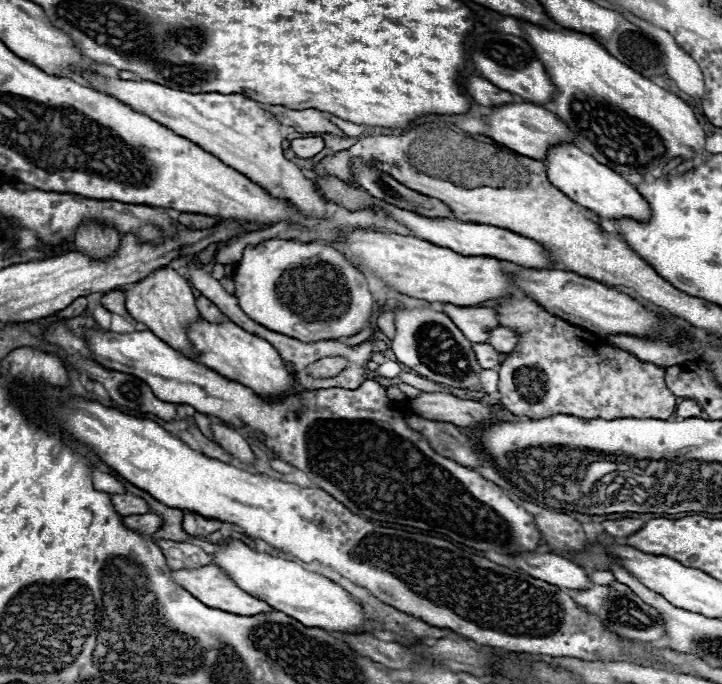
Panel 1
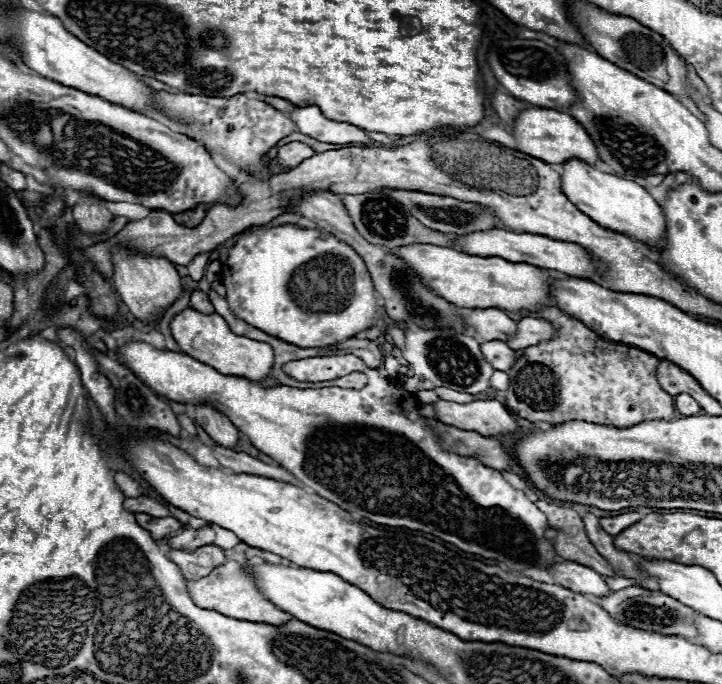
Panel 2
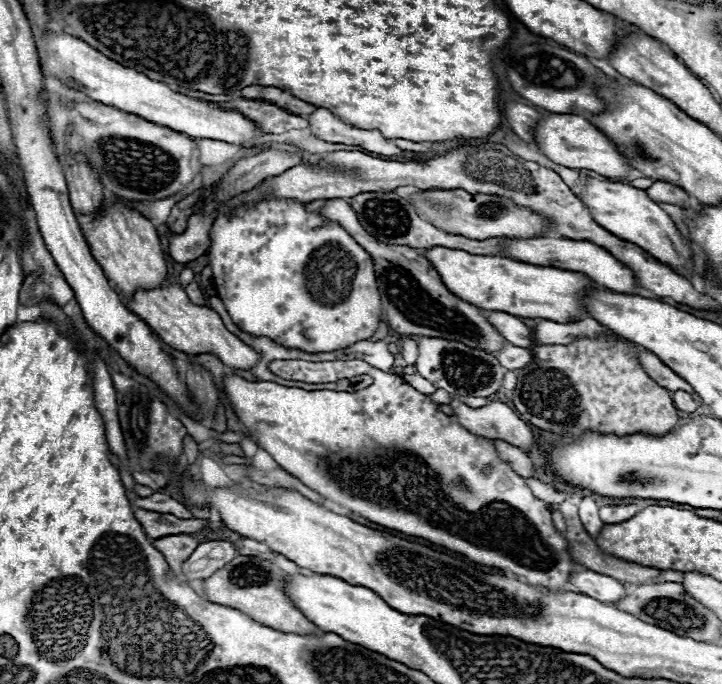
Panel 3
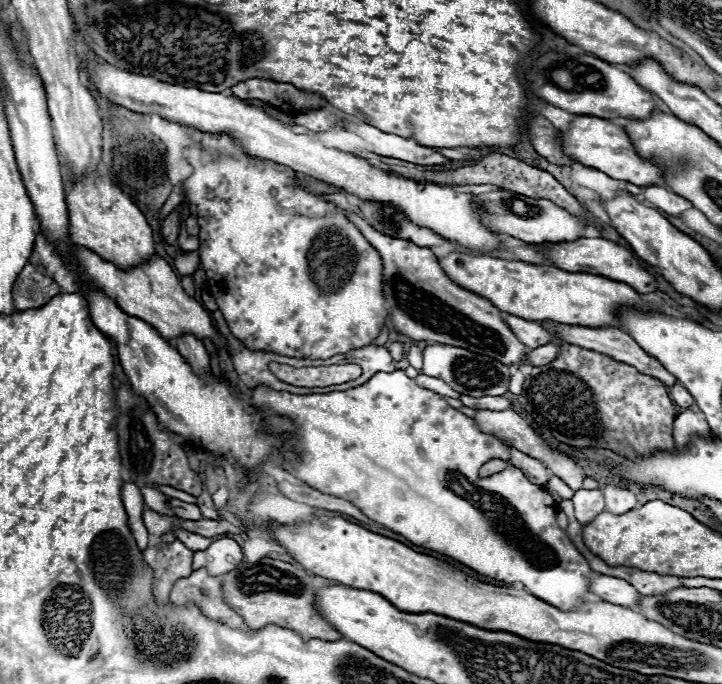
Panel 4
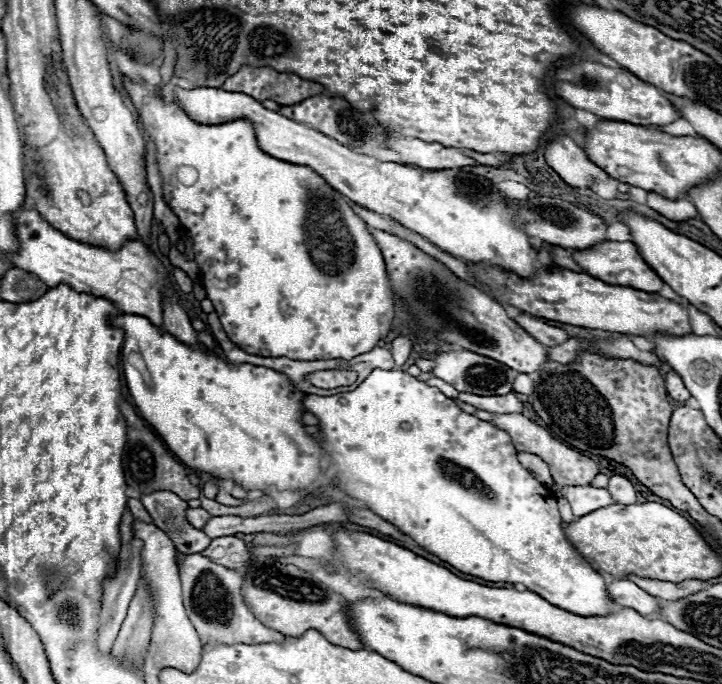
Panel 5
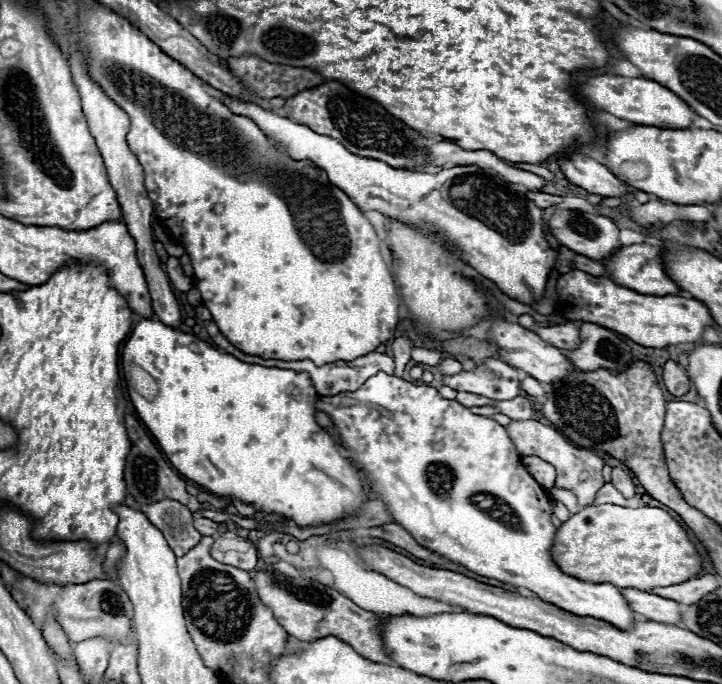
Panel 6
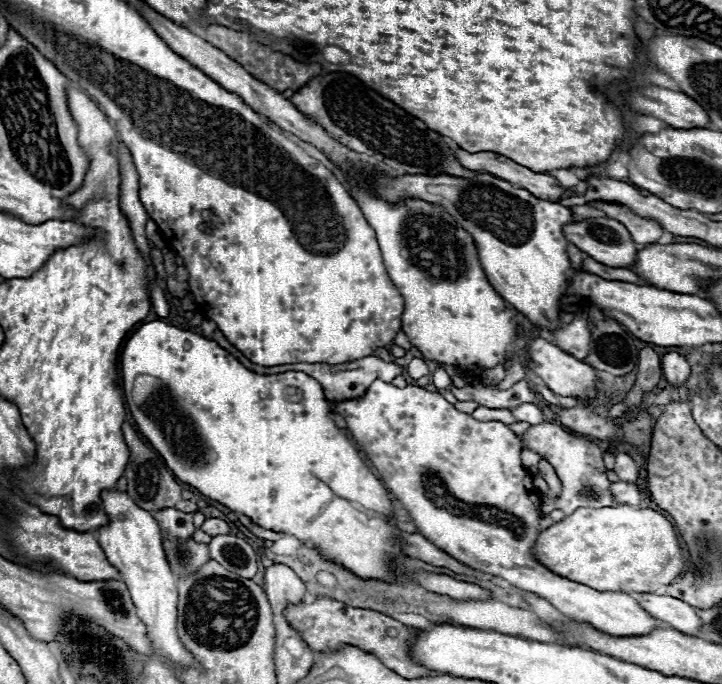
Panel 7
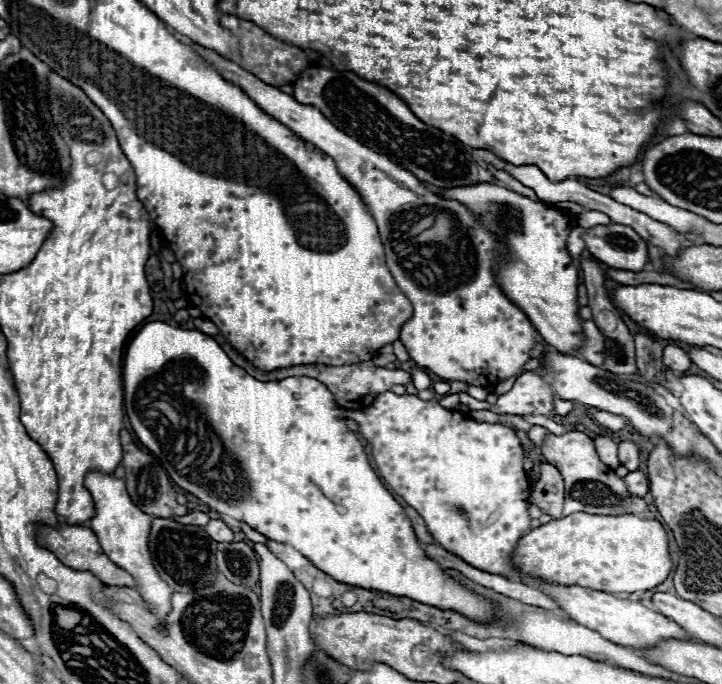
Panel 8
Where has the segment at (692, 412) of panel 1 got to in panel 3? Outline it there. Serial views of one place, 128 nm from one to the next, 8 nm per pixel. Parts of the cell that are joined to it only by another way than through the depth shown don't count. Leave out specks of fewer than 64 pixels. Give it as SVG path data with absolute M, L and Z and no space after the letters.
M682 390L674 392L674 394L672 394L672 400L674 400L676 408L682 410L682 412L694 412L694 410L698 408L698 404L692 400L692 396L690 396L688 392L682 392Z

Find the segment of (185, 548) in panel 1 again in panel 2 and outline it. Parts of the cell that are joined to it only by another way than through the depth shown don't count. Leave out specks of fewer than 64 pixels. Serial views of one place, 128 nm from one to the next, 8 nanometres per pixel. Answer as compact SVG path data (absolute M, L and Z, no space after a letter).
M164 546L164 554L172 562L178 564L178 568L186 576L186 580L204 578L204 576L208 576L208 572L212 572L212 568L218 568L220 564L226 562L224 552L218 546L202 546L192 552Z

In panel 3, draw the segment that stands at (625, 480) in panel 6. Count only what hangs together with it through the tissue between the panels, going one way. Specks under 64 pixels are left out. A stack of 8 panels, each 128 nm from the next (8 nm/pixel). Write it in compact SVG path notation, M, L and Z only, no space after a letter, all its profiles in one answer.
M628 504L628 506L602 506L600 508L600 518L604 524L620 524L624 520L630 520L640 512L638 506Z

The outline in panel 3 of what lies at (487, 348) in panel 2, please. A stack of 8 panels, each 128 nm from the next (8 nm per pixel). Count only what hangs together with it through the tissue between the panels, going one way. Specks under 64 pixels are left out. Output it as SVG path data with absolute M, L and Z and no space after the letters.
M506 342L498 352L494 352L494 356L506 370L524 368L524 364L528 364L528 360L532 360L532 354L528 348L518 348L518 346L512 346L510 342Z

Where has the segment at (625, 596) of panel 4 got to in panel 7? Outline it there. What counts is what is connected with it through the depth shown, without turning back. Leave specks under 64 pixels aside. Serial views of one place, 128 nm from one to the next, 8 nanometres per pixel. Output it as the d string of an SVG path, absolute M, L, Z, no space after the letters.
M632 593L631 596L652 618L680 632L688 632L688 636L698 634L700 618L696 616L696 608L684 604L682 600L651 593Z

